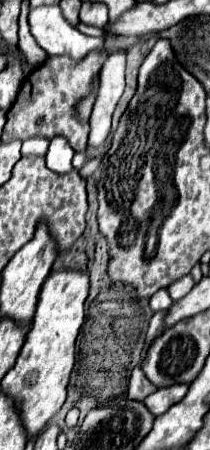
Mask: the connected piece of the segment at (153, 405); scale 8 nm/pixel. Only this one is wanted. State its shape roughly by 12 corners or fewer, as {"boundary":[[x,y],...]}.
{"boundary":[[189,384],[157,388],[145,398],[145,406],[163,414],[171,404],[179,402]]}

